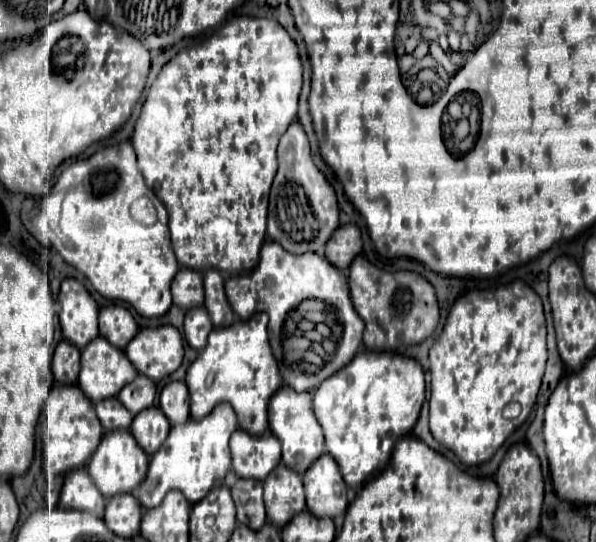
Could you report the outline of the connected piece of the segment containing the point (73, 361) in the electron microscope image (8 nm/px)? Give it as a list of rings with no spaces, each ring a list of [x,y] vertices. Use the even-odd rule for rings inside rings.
[[[61,340],[53,354],[53,374],[59,384],[75,384],[80,371],[80,350],[67,340]]]

